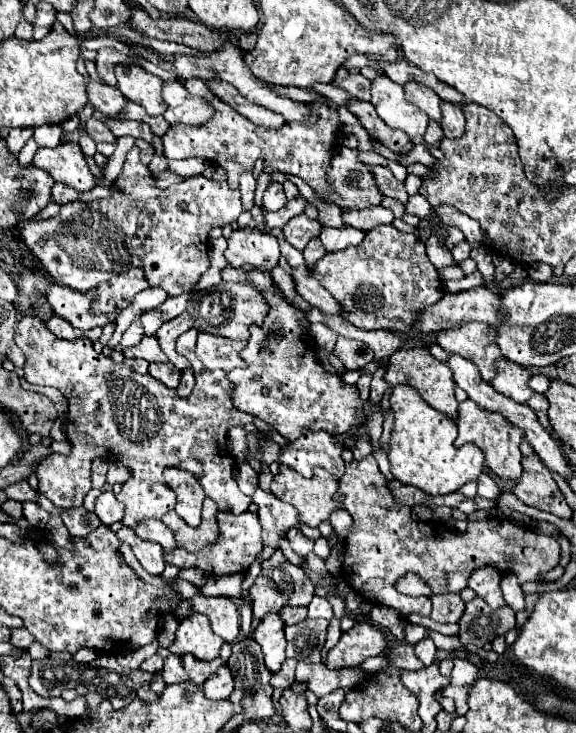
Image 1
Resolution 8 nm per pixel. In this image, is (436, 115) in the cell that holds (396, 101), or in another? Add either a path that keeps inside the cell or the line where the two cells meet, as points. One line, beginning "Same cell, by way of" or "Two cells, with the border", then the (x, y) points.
Two cells, with the border (403, 85), (406, 100), (408, 102), (411, 102), (414, 106), (417, 106), (420, 110), (422, 110), (423, 113), (426, 113), (429, 120)

